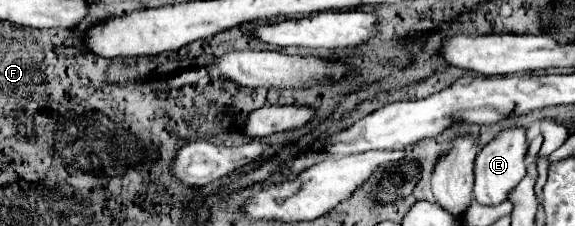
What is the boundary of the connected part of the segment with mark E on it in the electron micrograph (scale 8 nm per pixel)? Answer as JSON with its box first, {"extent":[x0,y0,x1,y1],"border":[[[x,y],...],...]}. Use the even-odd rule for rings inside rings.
{"extent":[474,127,528,205],"border":[[[508,127],[482,147],[474,161],[474,199],[482,205],[498,205],[506,201],[506,193],[526,177],[528,139],[524,127]]]}

